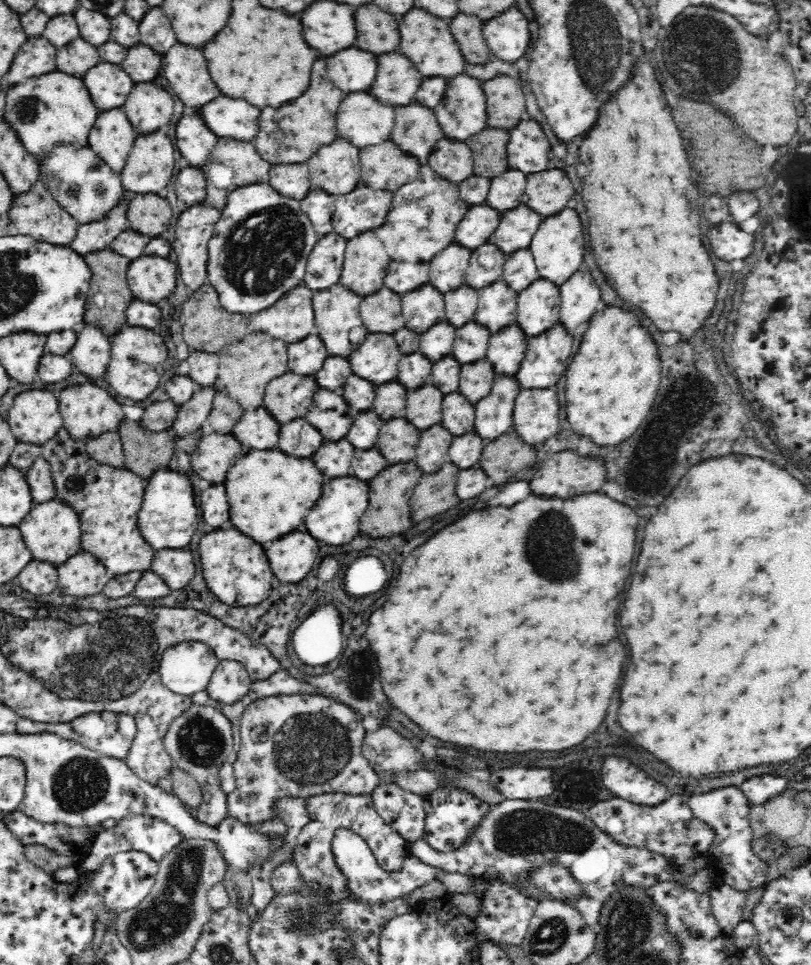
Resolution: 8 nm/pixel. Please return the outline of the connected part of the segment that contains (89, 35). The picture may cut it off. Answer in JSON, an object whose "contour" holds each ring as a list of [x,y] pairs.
{"contour":[[[79,6],[74,12],[80,37],[92,46],[102,46],[111,41],[112,22],[111,19],[100,12],[88,10],[84,6]]]}

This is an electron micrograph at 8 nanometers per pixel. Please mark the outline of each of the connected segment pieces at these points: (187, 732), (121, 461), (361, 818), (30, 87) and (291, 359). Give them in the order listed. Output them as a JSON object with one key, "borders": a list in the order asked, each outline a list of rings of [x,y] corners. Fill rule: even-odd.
{"borders":[[[[193,704],[183,715],[172,721],[164,744],[174,759],[175,768],[189,772],[201,784],[203,799],[193,810],[196,817],[212,825],[224,820],[229,815],[227,795],[221,790],[218,768],[232,753],[233,734],[230,721],[218,709]]],[[[117,432],[104,434],[100,439],[86,443],[88,454],[102,465],[125,468],[125,452],[121,436]]],[[[332,792],[308,799],[312,822],[302,827],[297,836],[297,868],[309,880],[311,888],[329,890],[336,898],[345,898],[339,886],[343,884],[342,875],[334,870],[331,858],[331,842],[340,830],[352,831],[366,841],[377,859],[385,868],[400,869],[404,860],[411,856],[410,846],[378,814],[371,794]]],[[[52,71],[38,80],[14,86],[6,96],[3,120],[10,131],[14,131],[24,151],[38,163],[39,172],[44,172],[49,156],[57,148],[80,150],[89,147],[89,136],[99,114],[82,79]]],[[[308,336],[288,346],[288,366],[294,374],[316,374],[316,370],[322,368],[326,358],[326,348],[318,336]]]]}

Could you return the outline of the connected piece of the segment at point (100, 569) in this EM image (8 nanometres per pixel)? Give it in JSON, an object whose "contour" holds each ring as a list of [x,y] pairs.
{"contour":[[[81,552],[57,568],[58,590],[66,596],[95,598],[112,578],[107,569],[90,554]]]}

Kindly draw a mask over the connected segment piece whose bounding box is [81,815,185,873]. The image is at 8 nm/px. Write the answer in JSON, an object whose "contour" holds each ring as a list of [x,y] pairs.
{"contour":[[[150,815],[122,819],[118,822],[118,826],[109,828],[95,838],[93,848],[84,859],[81,871],[89,873],[99,870],[101,864],[110,856],[128,851],[142,851],[160,863],[168,855],[172,855],[184,840],[182,834],[165,820],[154,819]]]}

